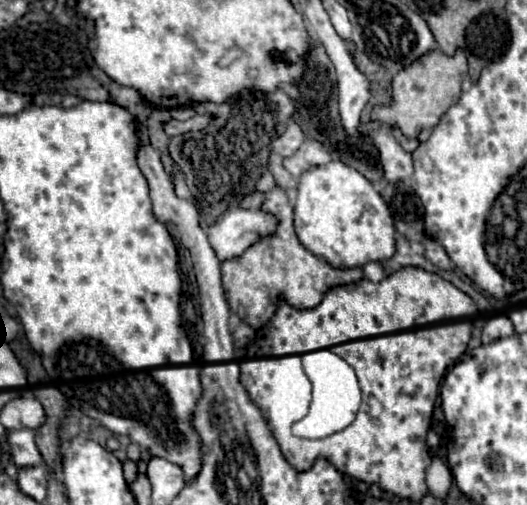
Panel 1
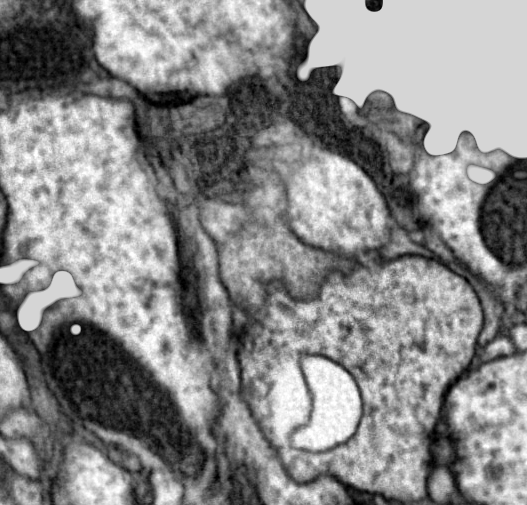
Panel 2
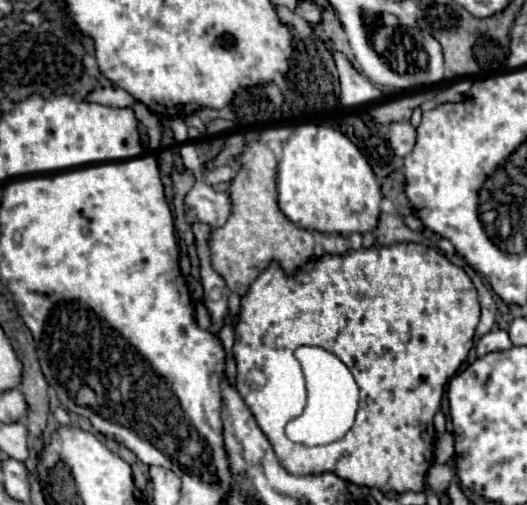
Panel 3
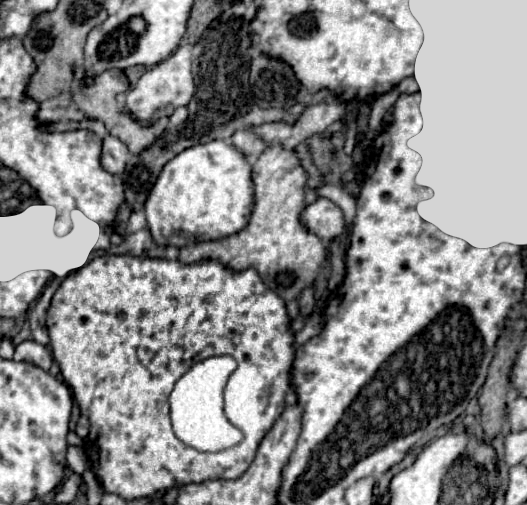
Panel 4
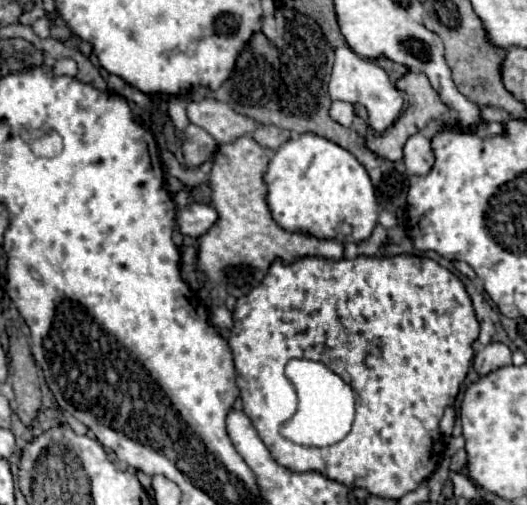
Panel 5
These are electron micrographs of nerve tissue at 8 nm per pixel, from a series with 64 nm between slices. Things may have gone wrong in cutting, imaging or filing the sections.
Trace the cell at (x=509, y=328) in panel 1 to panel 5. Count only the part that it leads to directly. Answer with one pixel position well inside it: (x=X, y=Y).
(x=494, y=356)

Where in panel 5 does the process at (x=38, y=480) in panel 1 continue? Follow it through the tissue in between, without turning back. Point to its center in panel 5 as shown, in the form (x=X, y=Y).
(x=1, y=485)

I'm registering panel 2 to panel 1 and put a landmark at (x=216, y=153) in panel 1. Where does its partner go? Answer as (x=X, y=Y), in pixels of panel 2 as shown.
(x=215, y=148)

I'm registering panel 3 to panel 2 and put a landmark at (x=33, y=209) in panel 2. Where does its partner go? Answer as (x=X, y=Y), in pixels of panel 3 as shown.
(x=28, y=190)

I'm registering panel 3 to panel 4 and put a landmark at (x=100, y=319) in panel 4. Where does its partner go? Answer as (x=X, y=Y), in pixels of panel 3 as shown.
(x=424, y=310)

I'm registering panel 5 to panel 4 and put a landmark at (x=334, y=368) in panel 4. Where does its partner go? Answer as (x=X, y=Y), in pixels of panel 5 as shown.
(x=192, y=368)

